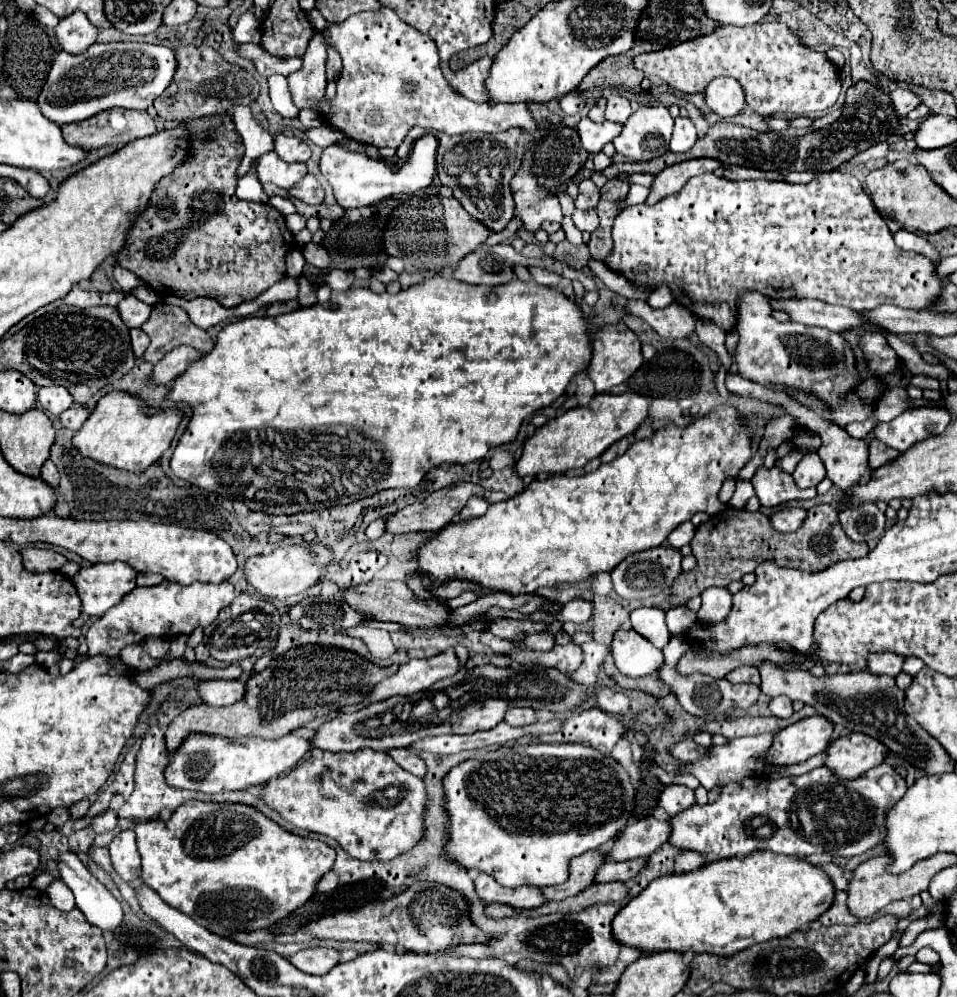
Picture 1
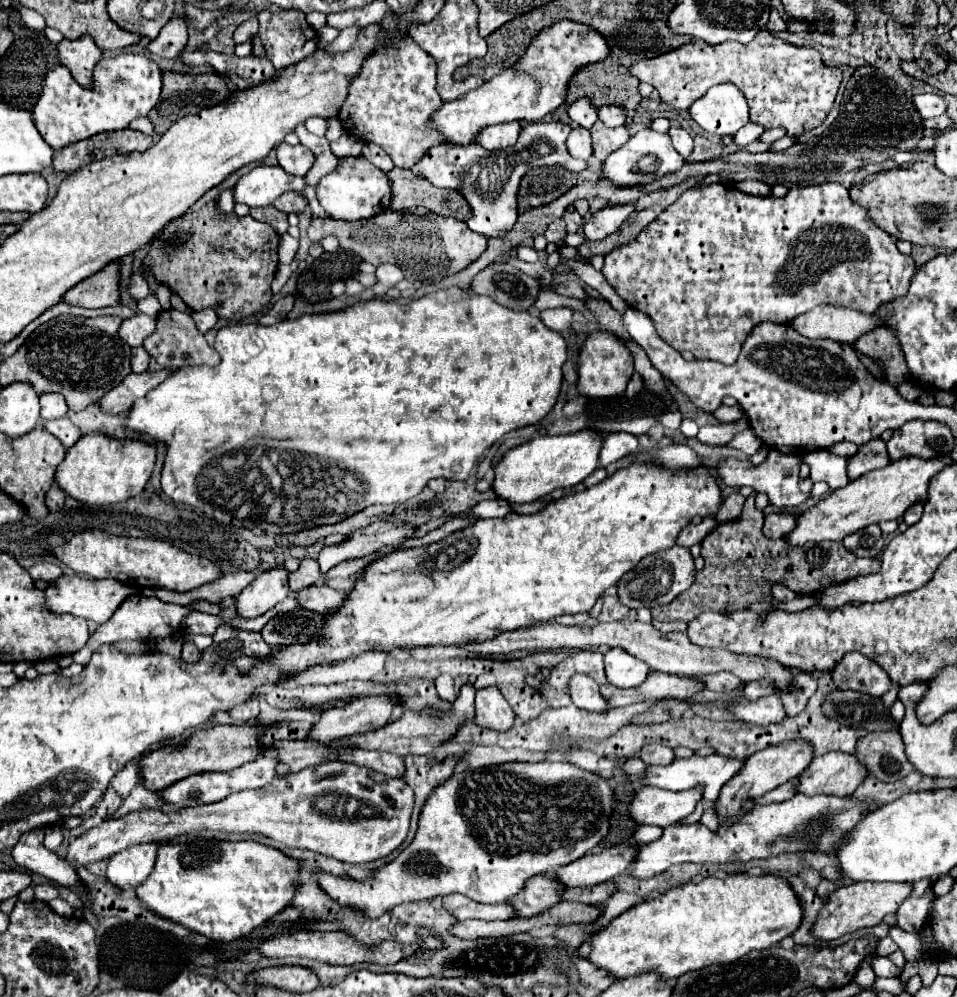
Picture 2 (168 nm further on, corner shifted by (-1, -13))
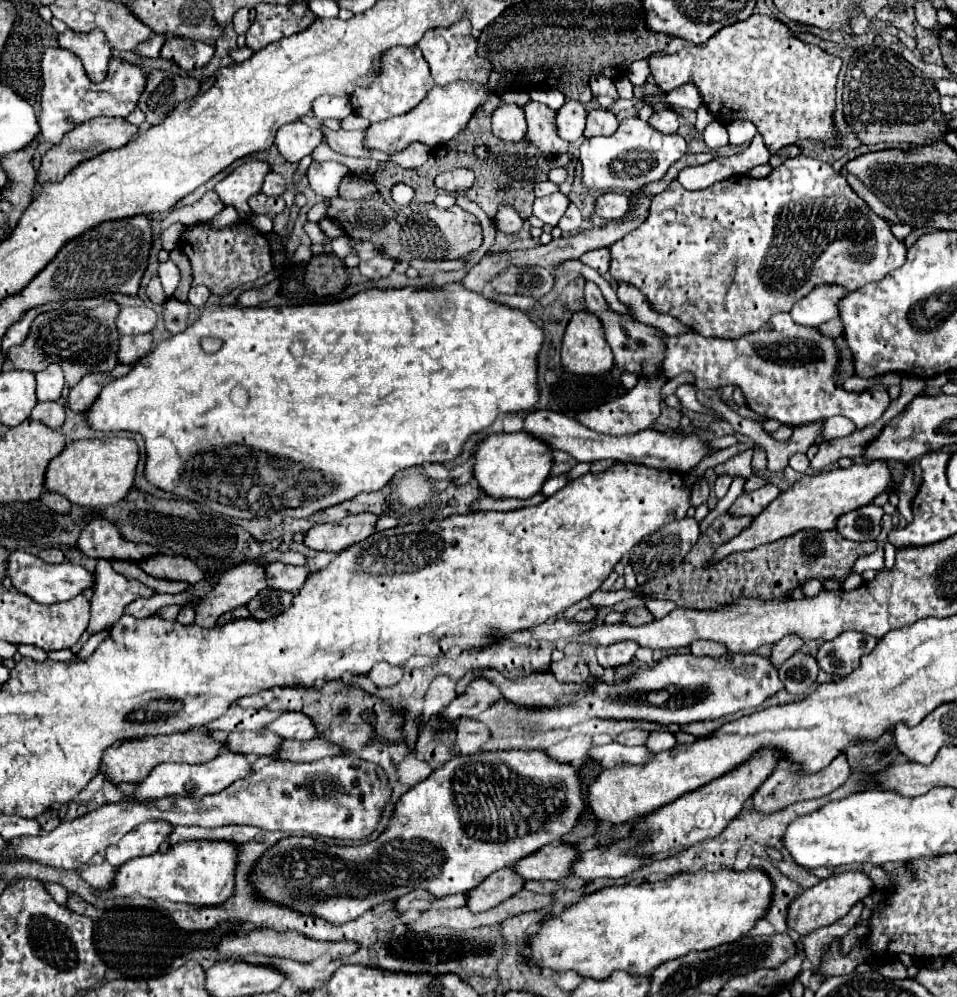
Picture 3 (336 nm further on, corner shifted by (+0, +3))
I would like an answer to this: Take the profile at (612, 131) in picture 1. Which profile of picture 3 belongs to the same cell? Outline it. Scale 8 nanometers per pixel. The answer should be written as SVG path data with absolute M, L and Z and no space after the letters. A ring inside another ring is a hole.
M569 100L565 102L559 110L557 110L557 132L563 140L567 142L575 142L579 138L583 138L583 130L585 130L585 108L581 102L577 100Z

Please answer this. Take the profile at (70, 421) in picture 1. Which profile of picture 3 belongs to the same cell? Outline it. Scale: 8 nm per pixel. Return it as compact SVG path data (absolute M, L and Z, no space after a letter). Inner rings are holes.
M37 402L31 412L31 418L51 428L61 428L65 422L65 406L61 402Z

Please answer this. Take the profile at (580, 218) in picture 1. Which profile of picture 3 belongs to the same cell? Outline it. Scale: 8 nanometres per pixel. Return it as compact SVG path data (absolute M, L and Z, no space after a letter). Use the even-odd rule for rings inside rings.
M607 192L595 200L595 214L605 220L621 220L629 210L629 196L621 192Z

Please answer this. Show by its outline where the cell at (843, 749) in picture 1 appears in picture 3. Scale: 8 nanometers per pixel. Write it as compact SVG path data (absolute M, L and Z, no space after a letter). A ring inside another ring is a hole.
M843 752L823 770L819 772L813 772L813 774L807 774L799 768L799 764L779 764L775 768L775 772L767 778L767 782L763 782L763 786L757 788L755 796L753 796L753 806L763 812L763 814L769 814L769 812L775 812L779 808L785 808L787 804L793 804L793 802L799 802L799 800L811 800L811 798L821 798L821 796L827 796L831 794L833 790L837 790L847 778L851 776L851 766L847 764L847 758L843 756Z

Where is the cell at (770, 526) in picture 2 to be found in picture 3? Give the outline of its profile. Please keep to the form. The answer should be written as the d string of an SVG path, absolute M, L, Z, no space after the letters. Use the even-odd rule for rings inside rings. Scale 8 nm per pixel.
M771 484L755 490L755 492L743 492L735 500L735 504L729 508L729 514L733 514L733 516L743 516L743 514L759 516L779 494L781 494L781 490Z

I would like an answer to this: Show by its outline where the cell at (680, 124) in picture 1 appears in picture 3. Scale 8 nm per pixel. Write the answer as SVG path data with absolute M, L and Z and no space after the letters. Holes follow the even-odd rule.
M657 110L649 118L649 122L653 124L653 128L657 128L663 134L675 134L679 130L679 120L673 110Z

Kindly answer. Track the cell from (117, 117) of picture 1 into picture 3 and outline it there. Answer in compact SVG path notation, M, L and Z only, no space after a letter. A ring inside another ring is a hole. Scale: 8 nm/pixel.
M95 118L89 122L79 124L79 128L73 128L63 136L63 140L49 148L49 152L41 158L41 176L39 182L59 182L65 178L65 174L75 168L79 162L93 158L109 148L123 148L131 142L131 138L139 132L139 126L129 124L125 118Z

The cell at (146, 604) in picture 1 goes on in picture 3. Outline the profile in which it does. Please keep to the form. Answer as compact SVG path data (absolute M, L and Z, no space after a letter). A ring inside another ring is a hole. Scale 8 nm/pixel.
M99 560L97 562L97 568L95 568L95 574L97 574L97 582L95 582L95 592L93 592L93 598L91 598L91 620L89 620L89 626L87 630L83 632L83 636L79 638L77 644L71 646L73 652L79 652L83 648L83 644L97 632L101 630L107 630L111 624L115 624L123 614L125 614L125 608L135 602L137 598L151 598L155 594L155 590L147 588L145 584L141 584L139 580L133 580L133 578L127 578L123 574L117 574L113 568L111 568L111 562L109 560Z

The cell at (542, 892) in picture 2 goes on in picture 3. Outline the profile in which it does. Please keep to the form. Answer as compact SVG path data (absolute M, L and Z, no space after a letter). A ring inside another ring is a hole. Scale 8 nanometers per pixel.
M513 866L501 868L499 872L491 874L479 888L469 892L467 906L471 906L471 912L485 912L515 896L519 890L523 890L523 886L525 878L519 876Z

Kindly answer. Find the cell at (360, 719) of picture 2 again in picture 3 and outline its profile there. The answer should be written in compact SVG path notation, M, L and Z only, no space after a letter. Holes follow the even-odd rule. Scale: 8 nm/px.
M287 712L275 722L271 722L267 728L279 732L279 736L283 738L295 738L295 740L321 738L321 730L317 728L317 724L311 720L311 716L303 712Z

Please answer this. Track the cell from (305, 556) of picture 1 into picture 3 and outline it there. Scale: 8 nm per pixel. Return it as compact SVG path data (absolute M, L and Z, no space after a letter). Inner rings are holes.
M253 562L237 564L235 568L227 570L215 584L213 592L209 592L201 604L195 606L195 624L213 628L221 614L231 612L237 606L247 606L247 602L253 600L263 588L267 588L263 566Z

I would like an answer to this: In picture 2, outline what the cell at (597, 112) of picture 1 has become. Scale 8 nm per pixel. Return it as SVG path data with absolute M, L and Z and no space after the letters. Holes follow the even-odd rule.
M600 120L590 128L590 134L592 134L592 150L594 150L594 156L598 160L606 160L610 152L624 146L628 142L628 138L630 138L626 126L608 128Z

